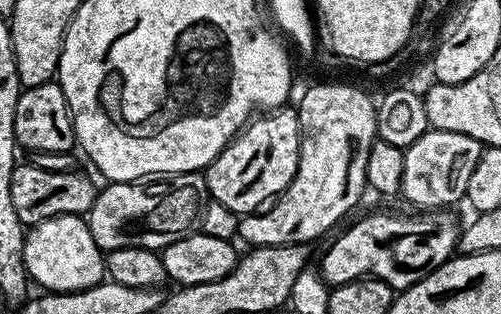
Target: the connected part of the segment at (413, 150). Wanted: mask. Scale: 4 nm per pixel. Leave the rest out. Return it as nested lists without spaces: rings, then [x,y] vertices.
[[[428,128],[417,140],[403,150],[405,167],[401,170],[401,187],[399,193],[411,205],[420,205],[423,211],[439,211],[443,205],[455,205],[467,196],[469,187],[469,175],[477,171],[477,163],[483,158],[485,147],[477,139],[473,139],[464,133],[457,131],[441,131],[440,129]]]

